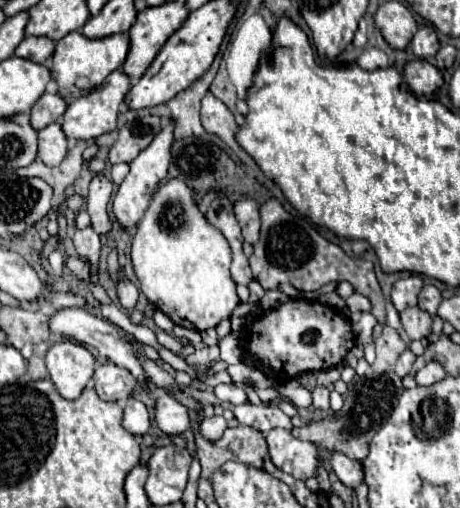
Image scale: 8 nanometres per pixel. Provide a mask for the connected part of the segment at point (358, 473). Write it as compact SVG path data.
M332 455L330 459L334 473L338 475L338 479L348 487L348 489L356 489L362 481L364 481L364 473L362 473L362 463L348 459L346 455Z

